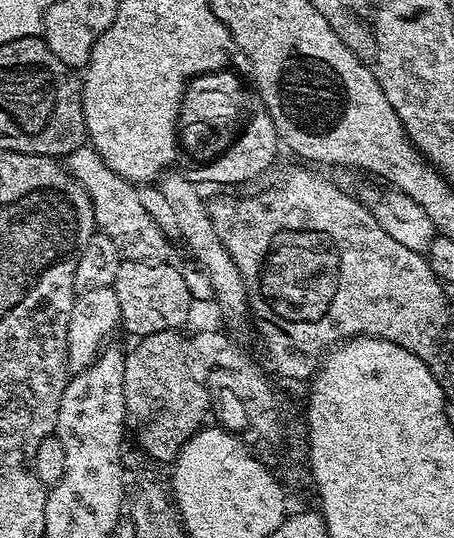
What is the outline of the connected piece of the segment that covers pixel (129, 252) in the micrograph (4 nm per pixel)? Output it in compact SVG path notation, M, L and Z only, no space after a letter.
M91 146L76 148L71 155L64 157L65 168L87 190L93 203L93 223L111 242L115 242L118 252L127 260L160 261L169 252L167 237L159 226L155 226L155 218L143 210L139 203L137 188L124 180Z

